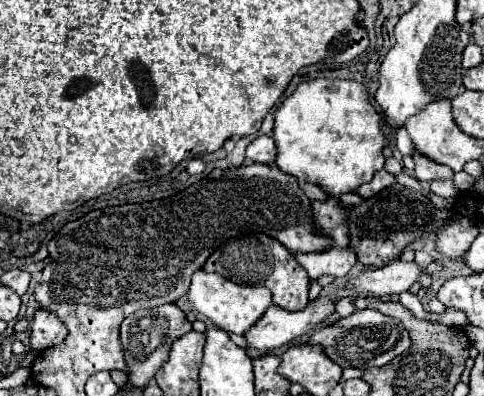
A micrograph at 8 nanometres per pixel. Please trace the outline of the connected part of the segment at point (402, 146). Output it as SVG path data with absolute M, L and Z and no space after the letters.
M400 127L398 133L396 133L396 149L402 153L402 155L414 155L414 145L412 145L412 139L408 137L406 129Z

